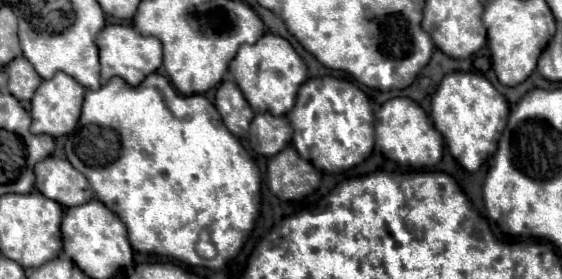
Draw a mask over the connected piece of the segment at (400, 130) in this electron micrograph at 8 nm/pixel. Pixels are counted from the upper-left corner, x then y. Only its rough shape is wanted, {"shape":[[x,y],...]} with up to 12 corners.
{"shape":[[410,98],[374,112],[375,148],[386,158],[430,168],[442,136]]}

